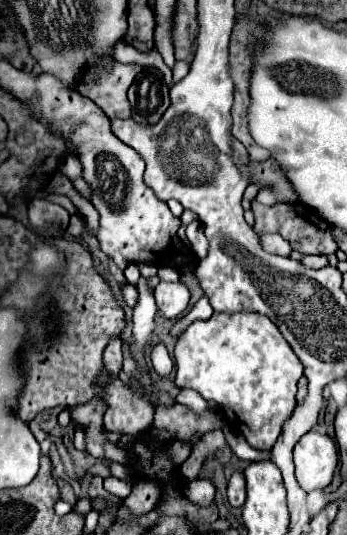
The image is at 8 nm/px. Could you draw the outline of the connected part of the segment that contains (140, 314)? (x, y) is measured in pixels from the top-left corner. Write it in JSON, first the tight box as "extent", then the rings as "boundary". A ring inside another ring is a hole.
{"extent":[132,278,158,350],"boundary":[[[140,278],[138,292],[140,292],[140,298],[138,298],[138,304],[134,308],[132,322],[134,322],[134,346],[142,350],[142,348],[150,346],[150,338],[152,338],[152,332],[156,328],[154,316],[158,310],[156,310],[156,302],[154,302],[152,290],[148,288],[146,278]]]}

